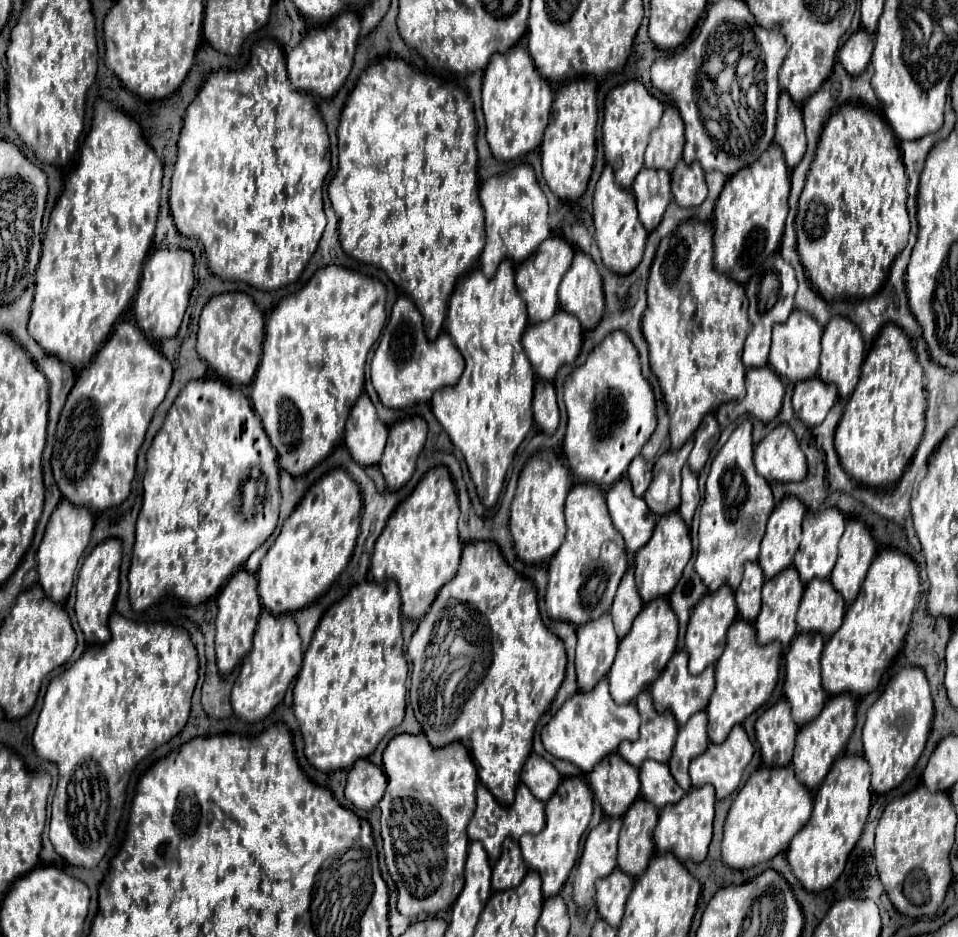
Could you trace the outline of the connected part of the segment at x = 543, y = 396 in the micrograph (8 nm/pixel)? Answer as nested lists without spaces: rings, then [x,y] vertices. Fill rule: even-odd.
[[[536,379],[534,399],[532,399],[534,421],[544,433],[554,433],[558,427],[558,405],[554,385],[546,379]]]

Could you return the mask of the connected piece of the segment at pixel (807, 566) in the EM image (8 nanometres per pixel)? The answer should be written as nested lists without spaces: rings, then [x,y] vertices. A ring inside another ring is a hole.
[[[826,507],[816,513],[806,513],[802,523],[802,543],[800,549],[794,555],[794,565],[800,573],[802,583],[808,583],[808,579],[828,579],[836,559],[838,559],[838,541],[844,531],[844,513],[836,507]]]

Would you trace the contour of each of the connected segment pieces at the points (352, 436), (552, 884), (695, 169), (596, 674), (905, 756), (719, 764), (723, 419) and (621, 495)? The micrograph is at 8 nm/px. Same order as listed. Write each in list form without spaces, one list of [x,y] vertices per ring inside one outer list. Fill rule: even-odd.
[[[364,393],[352,407],[346,423],[346,447],[362,467],[378,465],[388,439],[388,427],[380,421],[370,397]]]
[[[566,777],[562,779],[556,793],[546,801],[546,825],[538,835],[524,835],[520,839],[522,857],[528,869],[534,869],[542,877],[542,893],[548,899],[550,895],[558,895],[564,887],[576,857],[578,843],[588,829],[594,811],[594,795],[582,777]]]
[[[682,159],[672,171],[672,197],[680,207],[698,207],[706,199],[704,171],[698,163],[686,165]]]
[[[608,613],[578,627],[576,673],[582,691],[590,691],[610,671],[616,647],[618,635]]]
[[[920,667],[900,669],[886,683],[880,699],[876,699],[868,709],[868,717],[862,729],[864,757],[872,767],[872,789],[876,793],[886,793],[906,779],[924,751],[932,719],[934,703],[924,671]]]
[[[736,725],[730,731],[730,735],[724,743],[720,743],[720,745],[708,743],[706,751],[690,761],[690,767],[688,767],[690,783],[692,783],[692,787],[702,787],[706,783],[712,783],[716,787],[716,799],[722,801],[722,799],[730,797],[736,791],[736,787],[742,779],[742,771],[750,763],[752,755],[754,755],[754,747],[752,747],[748,735],[746,735],[746,731],[742,729],[742,725]]]
[[[768,365],[750,367],[746,371],[746,397],[732,405],[720,405],[720,409],[716,411],[718,425],[726,429],[742,413],[752,413],[754,417],[768,423],[778,415],[782,407],[782,397],[784,385],[774,369],[770,369]]]
[[[628,477],[618,479],[610,487],[610,491],[606,493],[606,503],[608,503],[612,523],[614,523],[614,527],[618,529],[618,533],[622,535],[622,539],[626,543],[626,553],[632,557],[640,547],[644,547],[644,543],[648,543],[648,539],[652,535],[652,527],[656,525],[656,515],[652,515],[652,511],[648,509],[644,499],[640,499],[632,493],[632,483],[630,483]]]

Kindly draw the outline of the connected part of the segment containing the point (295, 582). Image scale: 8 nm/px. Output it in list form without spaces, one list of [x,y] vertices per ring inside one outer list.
[[[334,469],[326,473],[306,491],[304,499],[296,505],[296,509],[284,521],[280,535],[276,537],[274,545],[268,549],[258,569],[258,595],[262,605],[272,615],[284,615],[284,613],[302,609],[314,603],[324,591],[328,591],[328,587],[340,577],[340,573],[348,565],[348,559],[354,551],[358,531],[360,531],[360,513],[362,513],[360,487],[344,469]]]

